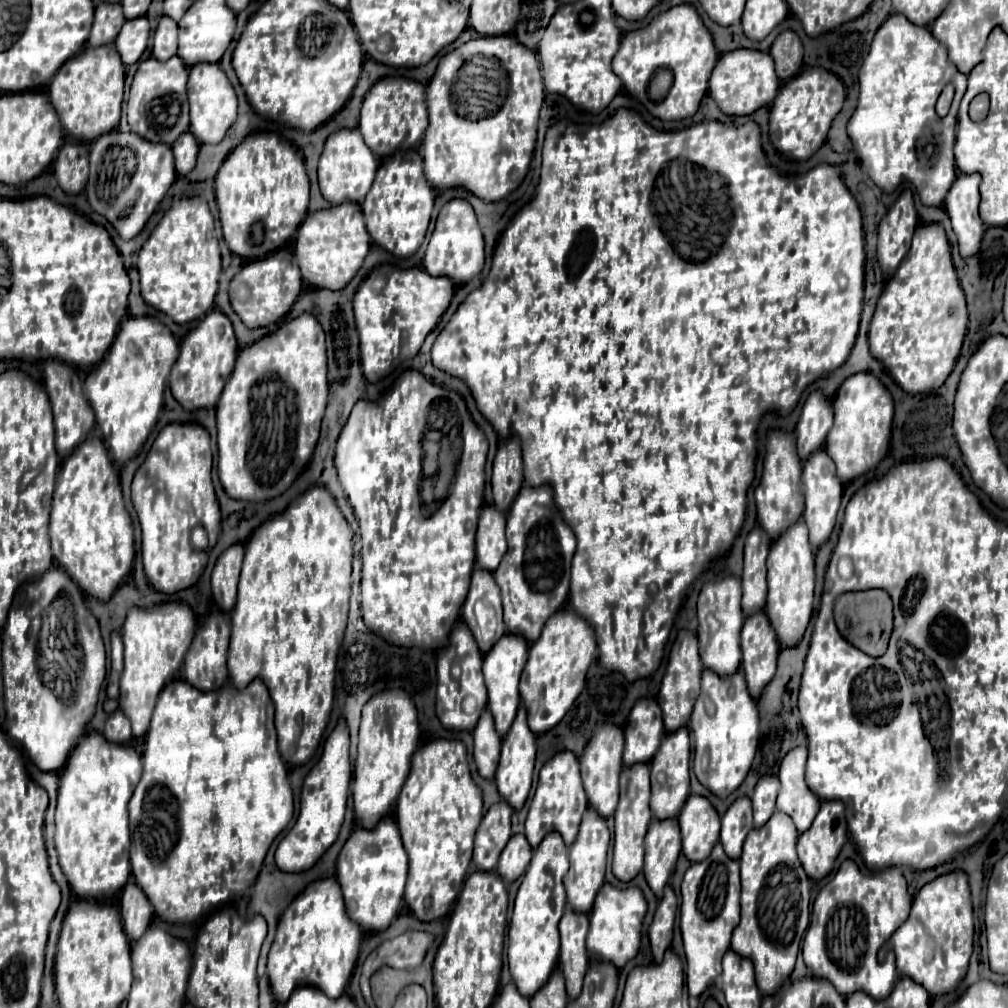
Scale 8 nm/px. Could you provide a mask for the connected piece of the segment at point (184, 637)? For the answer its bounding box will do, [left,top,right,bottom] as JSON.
[120,602,194,738]

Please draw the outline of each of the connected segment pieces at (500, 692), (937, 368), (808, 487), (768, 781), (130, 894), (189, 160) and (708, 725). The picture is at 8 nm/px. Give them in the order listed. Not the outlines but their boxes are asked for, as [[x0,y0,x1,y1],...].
[[484,634,528,738],[868,224,968,394],[802,450,842,550],[752,776,780,828],[120,882,152,942],[172,132,200,176],[690,670,758,798]]

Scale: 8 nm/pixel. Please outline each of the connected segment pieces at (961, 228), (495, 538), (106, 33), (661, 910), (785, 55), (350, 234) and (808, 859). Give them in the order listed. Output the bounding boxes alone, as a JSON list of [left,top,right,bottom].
[[946,174,984,260],[476,506,506,572],[90,2,126,46],[648,886,676,964],[770,30,802,82],[294,202,370,290],[798,802,846,880]]

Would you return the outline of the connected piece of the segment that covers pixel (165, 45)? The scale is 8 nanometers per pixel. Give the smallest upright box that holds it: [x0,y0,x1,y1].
[152,16,178,62]

